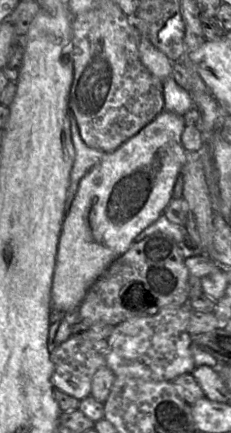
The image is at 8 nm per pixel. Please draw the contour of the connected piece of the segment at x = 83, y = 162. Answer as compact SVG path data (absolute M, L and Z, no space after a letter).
M68 115L71 127L71 138L75 149L75 159L70 176L70 185L65 203L66 214L78 192L81 179L105 156L106 152L88 147L81 138L77 122L73 115Z

